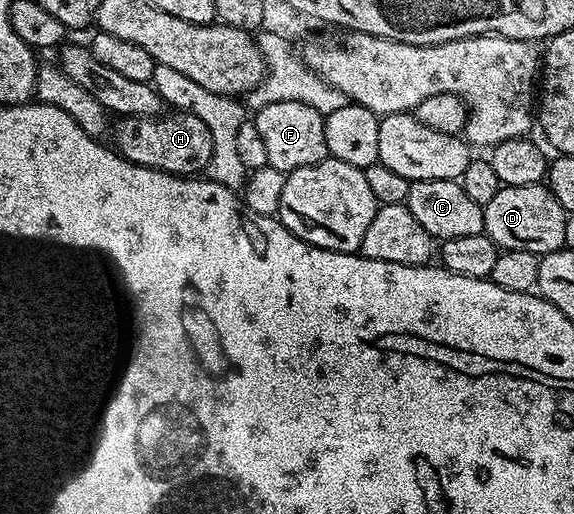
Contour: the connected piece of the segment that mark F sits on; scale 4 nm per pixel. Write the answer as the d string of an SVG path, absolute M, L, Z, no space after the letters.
M277 101L254 112L253 122L269 156L267 166L283 172L296 171L305 165L317 165L328 158L325 145L325 117L313 109L313 105L301 105L301 101Z

